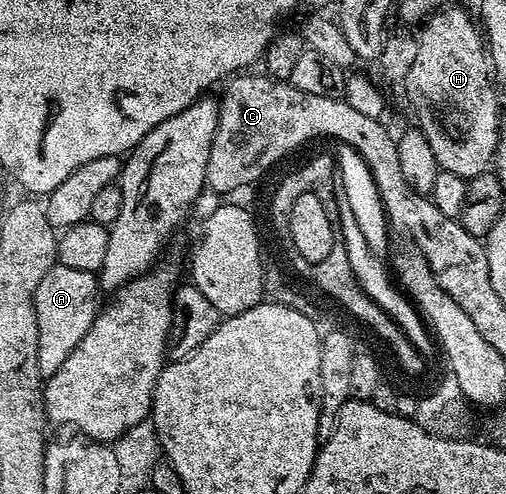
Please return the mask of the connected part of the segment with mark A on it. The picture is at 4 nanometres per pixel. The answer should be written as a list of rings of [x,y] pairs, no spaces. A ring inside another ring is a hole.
[[[54,265],[36,293],[36,319],[38,320],[38,368],[41,375],[58,372],[66,364],[66,356],[78,348],[78,340],[90,332],[98,313],[98,278],[96,274],[82,272],[82,268],[66,268]]]

